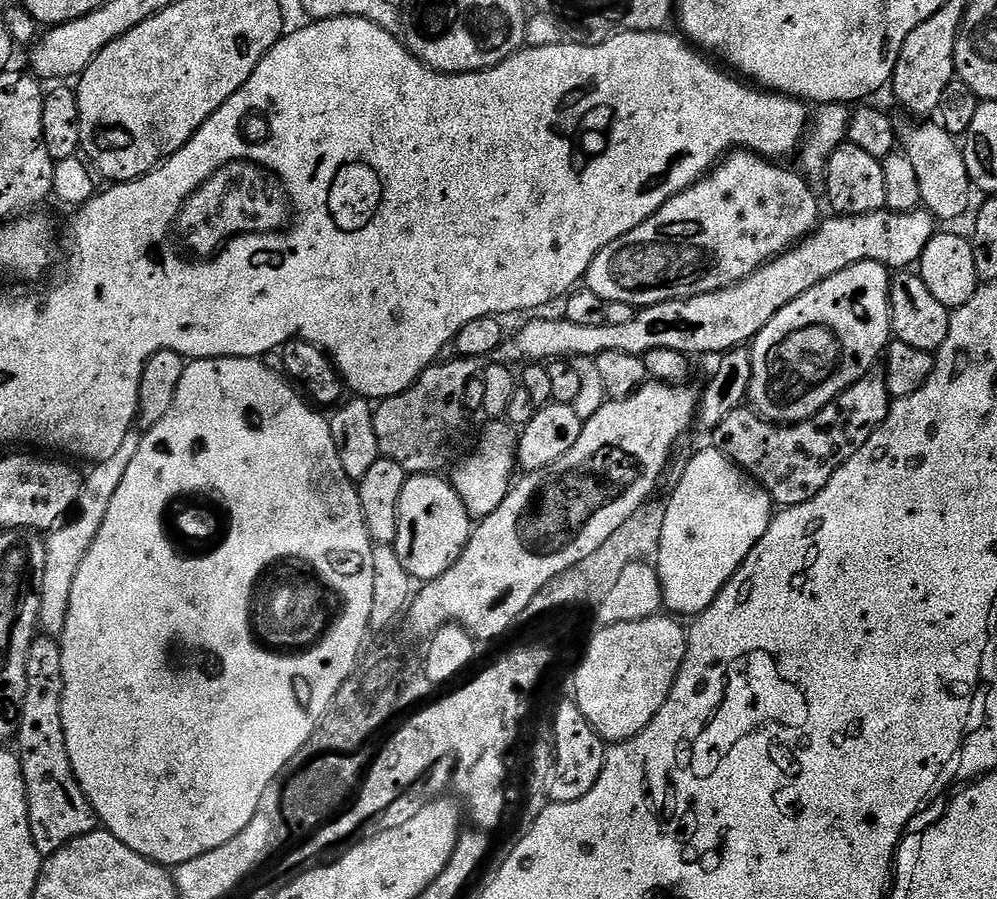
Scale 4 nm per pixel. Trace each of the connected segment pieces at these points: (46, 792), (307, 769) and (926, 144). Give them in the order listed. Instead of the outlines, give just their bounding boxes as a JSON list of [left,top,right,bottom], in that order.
[[18,635,98,857],[280,750,370,834],[906,122,974,221]]

